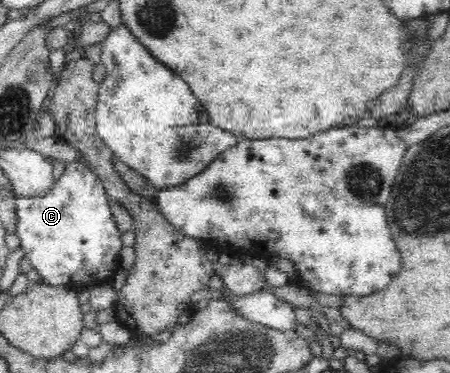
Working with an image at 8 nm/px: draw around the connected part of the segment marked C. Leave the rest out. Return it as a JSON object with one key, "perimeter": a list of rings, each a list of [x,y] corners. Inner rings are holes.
{"perimeter":[[[69,162],[53,186],[39,198],[21,198],[17,200],[18,230],[21,248],[33,269],[39,273],[39,282],[51,286],[71,284],[73,276],[81,278],[113,278],[119,270],[119,260],[123,252],[123,233],[118,230],[113,215],[111,199],[105,190],[103,181],[83,162]]]}

